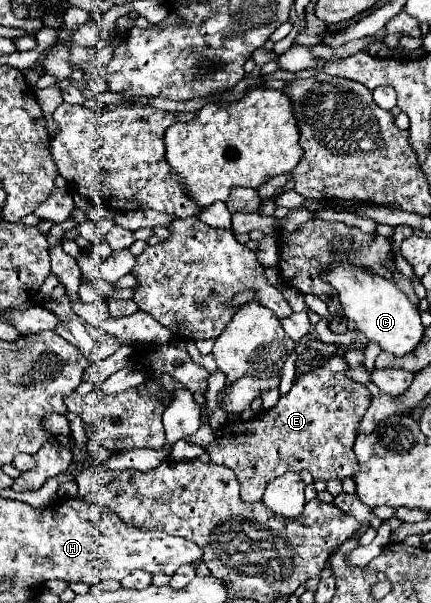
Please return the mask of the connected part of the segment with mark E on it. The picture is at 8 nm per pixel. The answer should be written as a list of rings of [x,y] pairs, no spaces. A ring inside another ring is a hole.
[[[333,355],[323,369],[301,375],[291,391],[273,409],[261,413],[261,417],[237,421],[217,431],[217,439],[207,447],[207,453],[213,463],[235,471],[243,501],[261,501],[265,485],[287,471],[307,469],[313,481],[345,479],[357,473],[359,465],[353,453],[355,429],[373,395],[365,385],[353,381],[347,369],[347,359]]]

